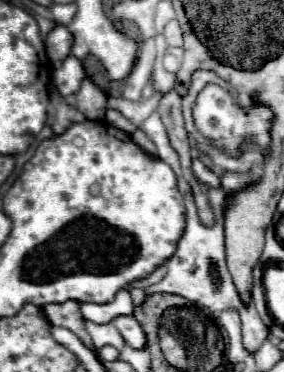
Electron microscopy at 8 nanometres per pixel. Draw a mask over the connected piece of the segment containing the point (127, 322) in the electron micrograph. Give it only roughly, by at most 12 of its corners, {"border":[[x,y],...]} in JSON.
{"border":[[134,315],[114,319],[126,345],[144,349],[146,337]]}

